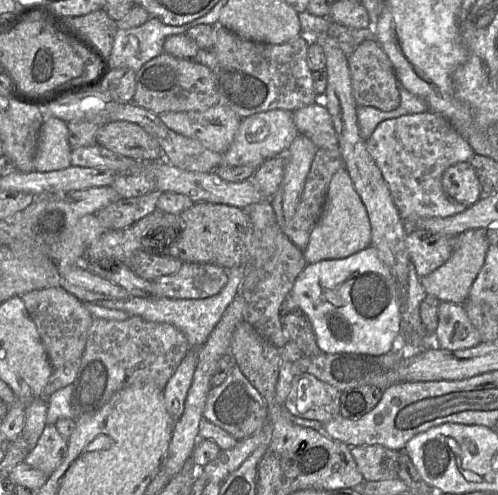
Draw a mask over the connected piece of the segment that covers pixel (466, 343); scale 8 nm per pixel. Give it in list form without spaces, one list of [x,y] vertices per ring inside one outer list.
[[[441,301],[434,345],[444,350],[463,350],[480,344],[481,338],[461,304]]]

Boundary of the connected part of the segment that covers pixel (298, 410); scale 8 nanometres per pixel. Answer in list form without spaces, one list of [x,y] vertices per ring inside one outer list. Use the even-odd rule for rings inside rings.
[[[311,374],[294,376],[284,410],[289,416],[326,423],[340,415],[341,392]]]

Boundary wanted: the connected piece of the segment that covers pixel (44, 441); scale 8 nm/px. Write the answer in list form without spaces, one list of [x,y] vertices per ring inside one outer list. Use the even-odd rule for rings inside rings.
[[[46,424],[36,446],[28,453],[24,461],[34,469],[51,475],[67,456],[68,440],[57,430],[54,424]]]

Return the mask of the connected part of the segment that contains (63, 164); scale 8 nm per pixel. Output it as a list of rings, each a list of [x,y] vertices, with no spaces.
[[[46,116],[39,132],[34,171],[53,172],[70,167],[71,152],[67,122]]]

